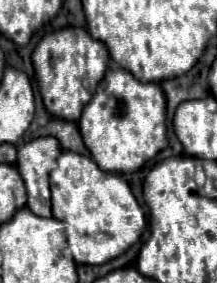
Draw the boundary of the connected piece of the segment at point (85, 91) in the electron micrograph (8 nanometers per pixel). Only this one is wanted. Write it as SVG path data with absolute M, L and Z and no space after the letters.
M67 27L45 35L33 51L35 75L45 111L55 119L77 123L85 103L89 103L97 83L103 79L107 63L109 63L109 53L105 45L93 39L81 27Z

